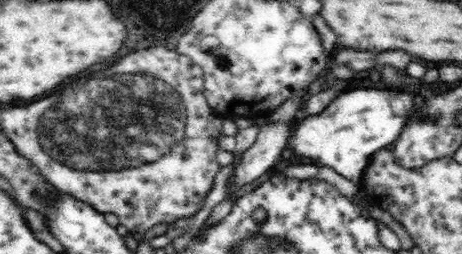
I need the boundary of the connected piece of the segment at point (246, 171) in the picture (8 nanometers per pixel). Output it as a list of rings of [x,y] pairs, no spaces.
[[[268,121],[259,125],[255,142],[241,154],[241,162],[232,170],[226,186],[243,186],[268,172],[281,154],[289,127],[288,122]]]

